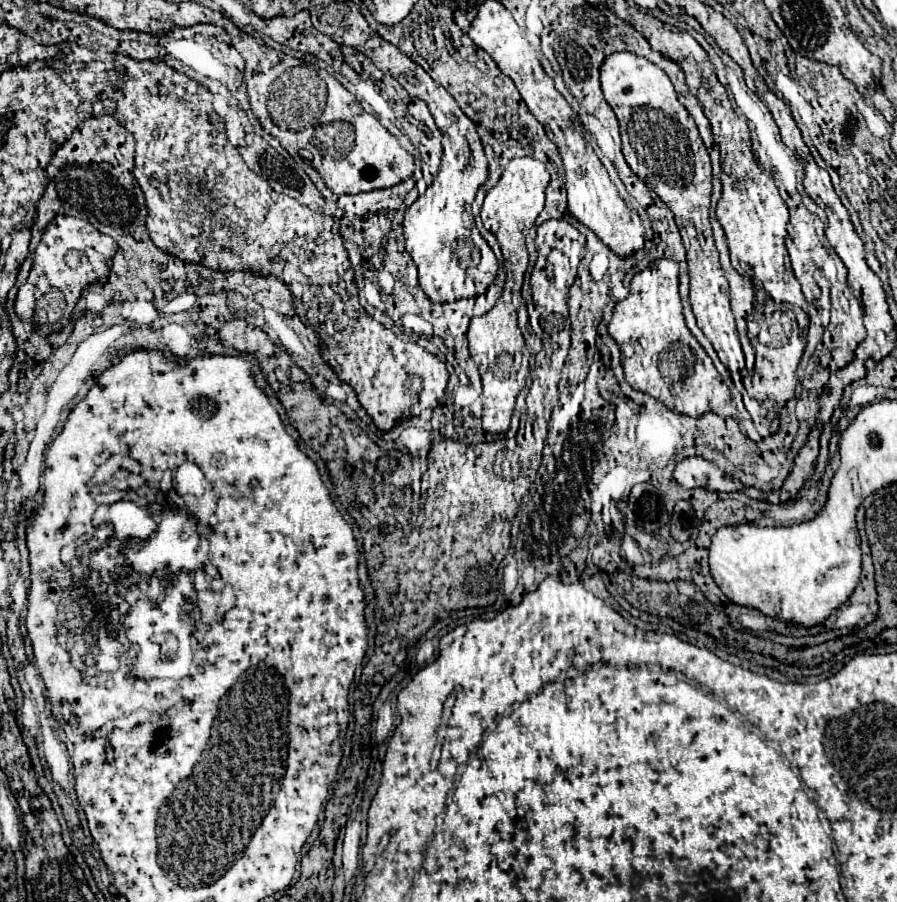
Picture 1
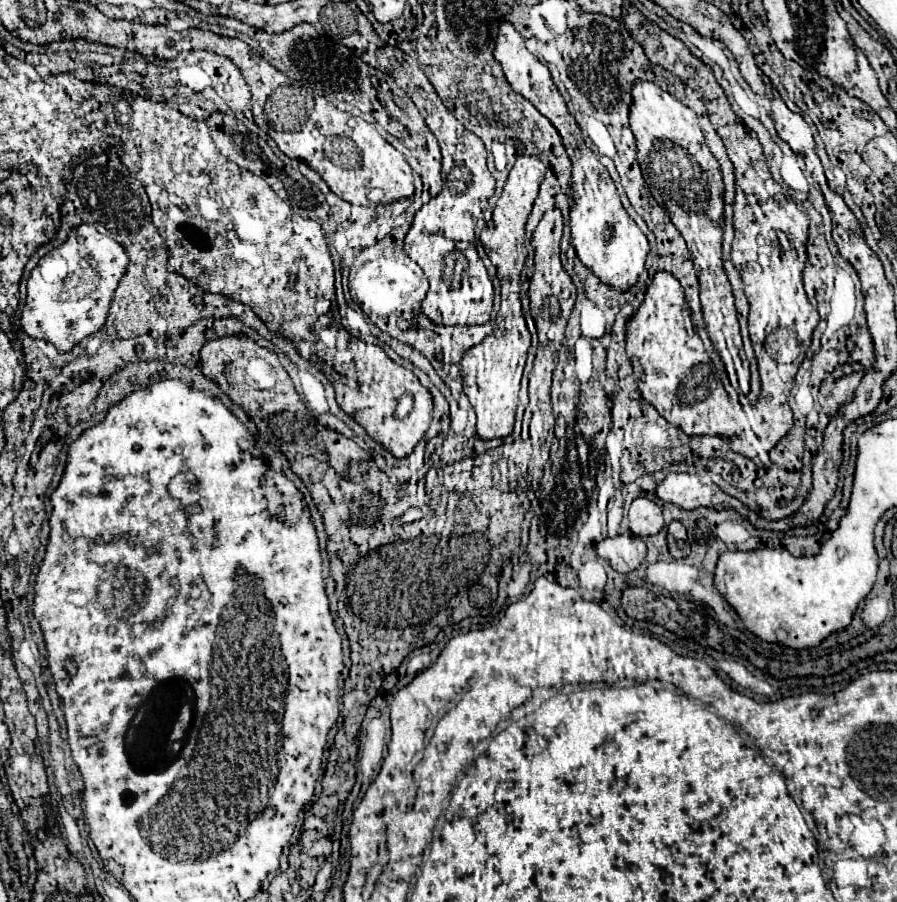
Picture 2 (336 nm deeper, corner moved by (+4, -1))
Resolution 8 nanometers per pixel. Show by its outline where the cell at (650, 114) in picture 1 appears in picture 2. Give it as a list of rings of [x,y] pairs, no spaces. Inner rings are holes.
[[[635,80],[631,96],[633,102],[629,108],[629,122],[637,140],[637,162],[653,198],[659,206],[663,206],[669,212],[671,222],[685,238],[687,248],[693,256],[693,264],[701,284],[699,296],[709,338],[715,350],[719,352],[731,382],[750,382],[749,362],[742,350],[742,337],[741,332],[739,337],[731,284],[721,264],[723,180],[719,162],[705,144],[697,114],[691,108],[681,104],[677,98],[673,98],[669,92],[661,90],[653,82]],[[736,356],[742,361],[735,362]],[[738,367],[744,368],[744,374],[737,376]]]

